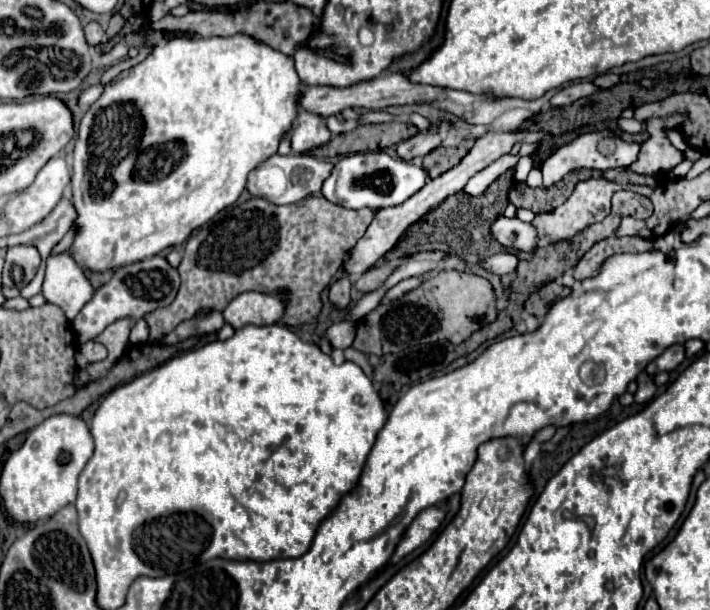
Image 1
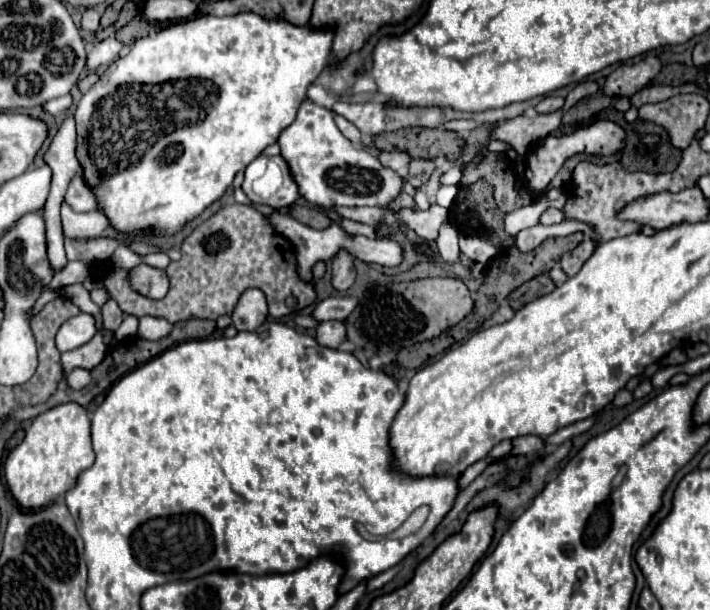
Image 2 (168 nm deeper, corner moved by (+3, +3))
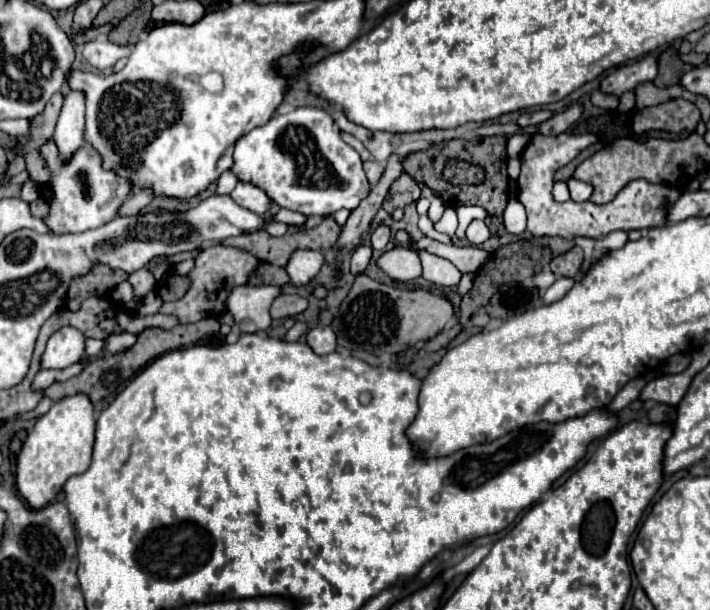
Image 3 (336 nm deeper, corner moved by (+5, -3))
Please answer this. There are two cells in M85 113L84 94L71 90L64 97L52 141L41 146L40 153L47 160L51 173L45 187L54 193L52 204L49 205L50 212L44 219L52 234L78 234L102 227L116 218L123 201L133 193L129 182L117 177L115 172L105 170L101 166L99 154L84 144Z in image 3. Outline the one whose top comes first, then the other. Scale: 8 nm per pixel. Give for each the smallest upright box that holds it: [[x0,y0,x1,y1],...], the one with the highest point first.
[[52,90,86,163],[40,141,133,234]]

